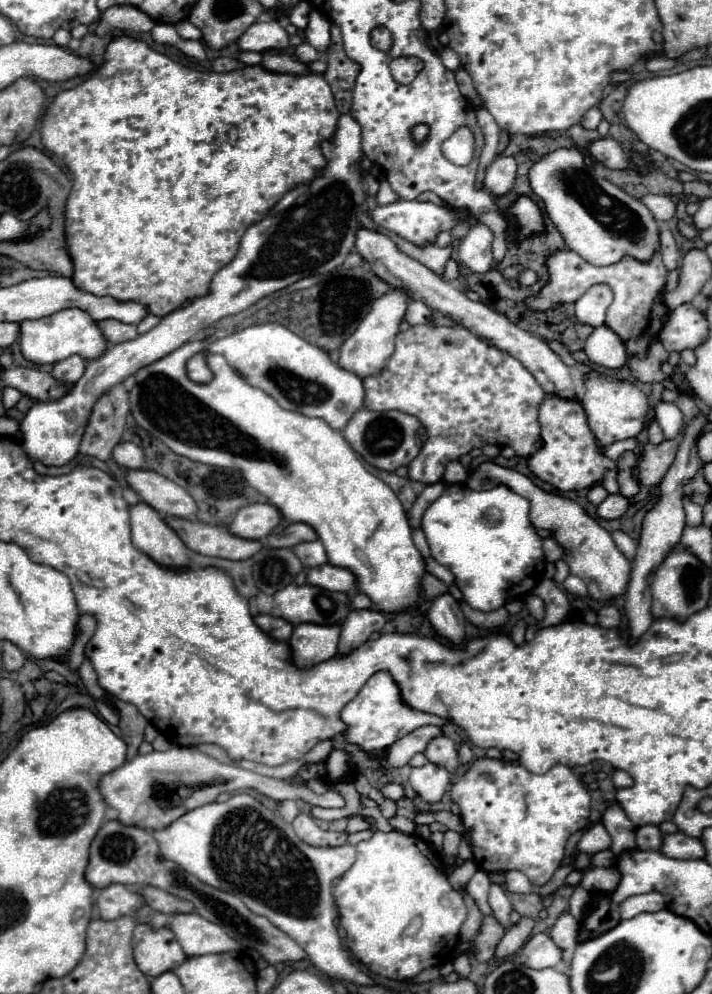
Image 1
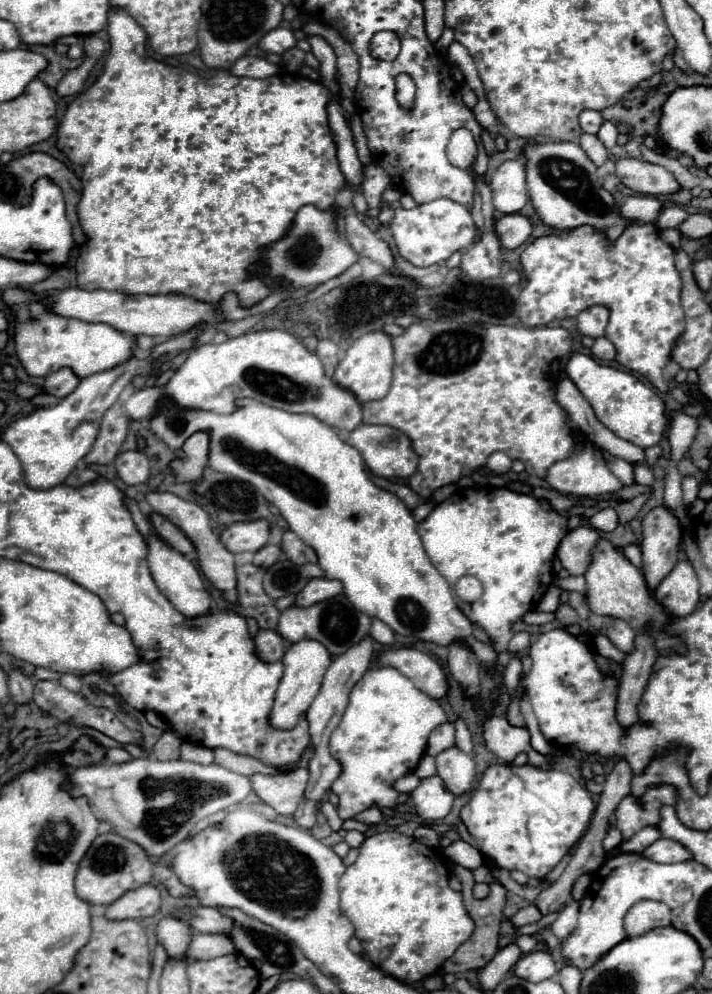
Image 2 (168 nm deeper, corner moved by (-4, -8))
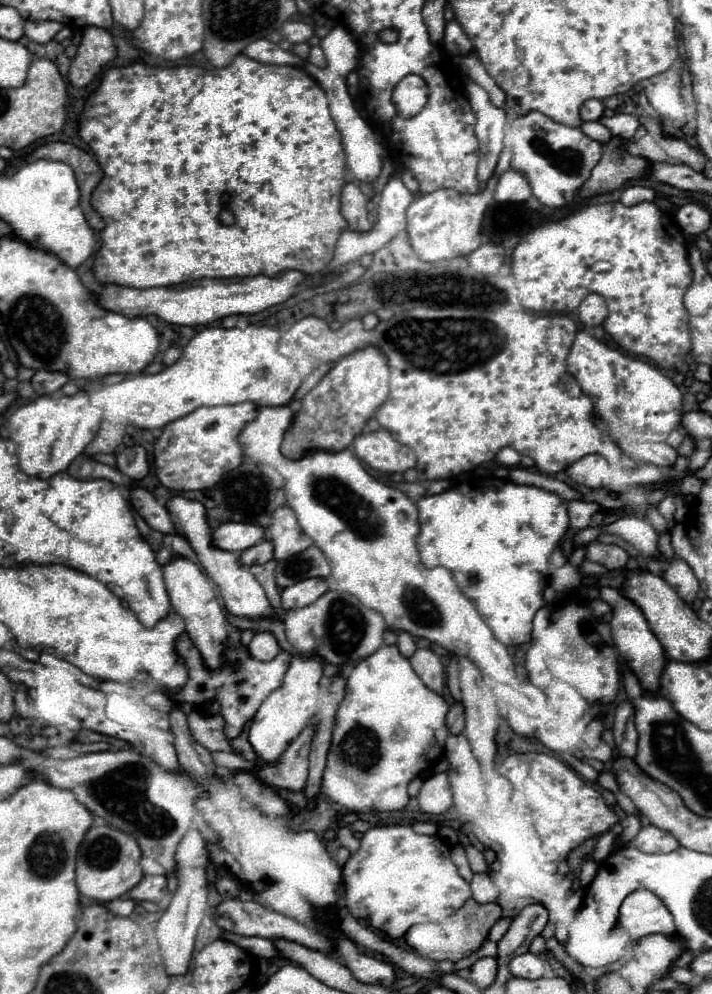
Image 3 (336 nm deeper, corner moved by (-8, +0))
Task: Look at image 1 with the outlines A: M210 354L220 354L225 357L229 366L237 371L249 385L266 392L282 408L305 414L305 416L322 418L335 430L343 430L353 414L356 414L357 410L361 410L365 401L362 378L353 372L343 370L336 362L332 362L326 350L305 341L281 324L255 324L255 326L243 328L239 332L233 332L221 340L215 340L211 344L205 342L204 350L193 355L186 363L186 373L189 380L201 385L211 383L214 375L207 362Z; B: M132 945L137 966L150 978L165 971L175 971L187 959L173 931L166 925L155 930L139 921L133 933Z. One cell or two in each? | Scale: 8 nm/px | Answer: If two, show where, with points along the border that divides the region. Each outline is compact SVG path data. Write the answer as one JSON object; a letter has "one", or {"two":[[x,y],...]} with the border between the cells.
{"A":"one","B":"one"}

